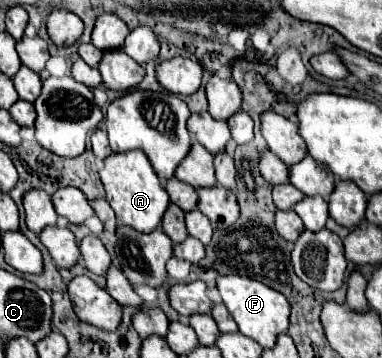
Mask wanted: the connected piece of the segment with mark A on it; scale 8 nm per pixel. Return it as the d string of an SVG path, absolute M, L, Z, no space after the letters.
M134 150L110 154L104 158L104 166L100 168L98 174L106 190L106 200L122 224L134 228L136 232L152 232L154 228L158 228L162 214L170 204L170 198L164 186L160 184L154 168L150 168L150 162L146 160L144 152Z

